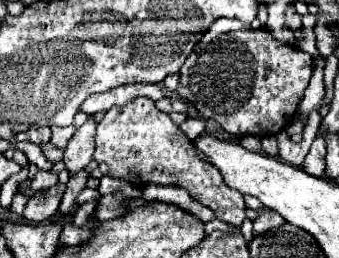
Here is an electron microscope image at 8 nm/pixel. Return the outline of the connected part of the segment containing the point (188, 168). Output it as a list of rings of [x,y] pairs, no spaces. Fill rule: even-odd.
[[[135,98],[125,106],[111,108],[105,114],[105,118],[97,124],[95,144],[97,146],[93,158],[97,162],[105,162],[111,168],[111,178],[127,180],[139,188],[143,188],[149,182],[181,186],[191,192],[193,200],[201,202],[203,206],[209,206],[215,218],[237,228],[243,224],[243,194],[231,190],[213,164],[207,164],[197,158],[191,140],[181,132],[177,124],[171,122],[169,114],[155,108],[155,102],[151,98]]]

